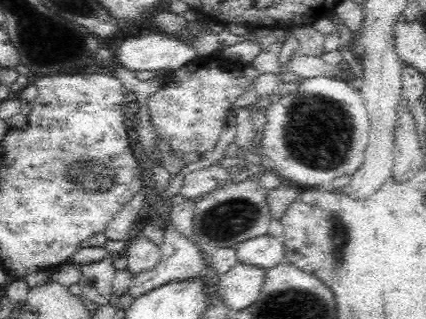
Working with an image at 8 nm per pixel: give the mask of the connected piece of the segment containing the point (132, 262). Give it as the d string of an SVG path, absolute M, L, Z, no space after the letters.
M136 235L127 243L125 251L127 259L127 269L134 276L139 276L140 272L150 271L162 257L161 249L157 244L147 239L144 235Z

